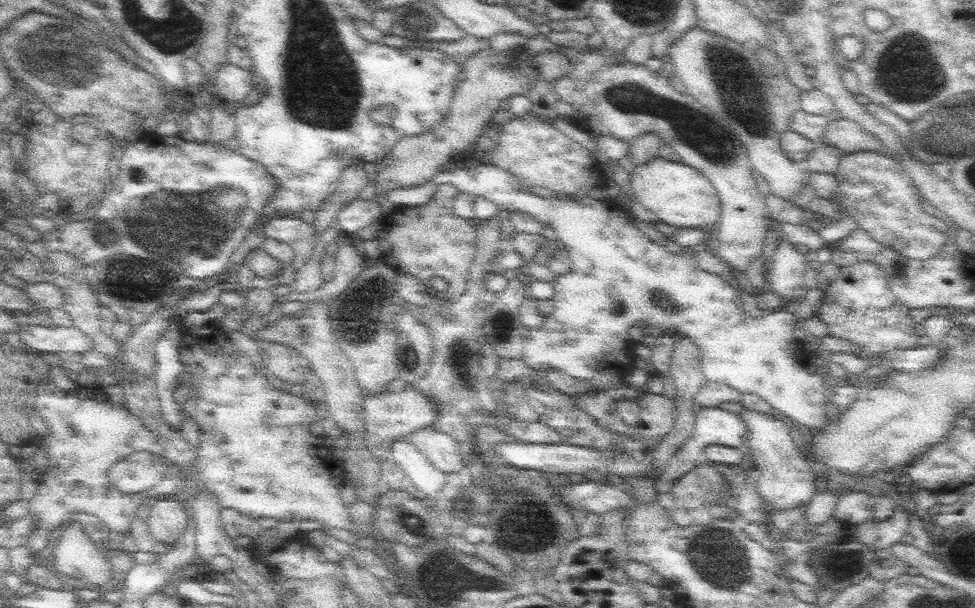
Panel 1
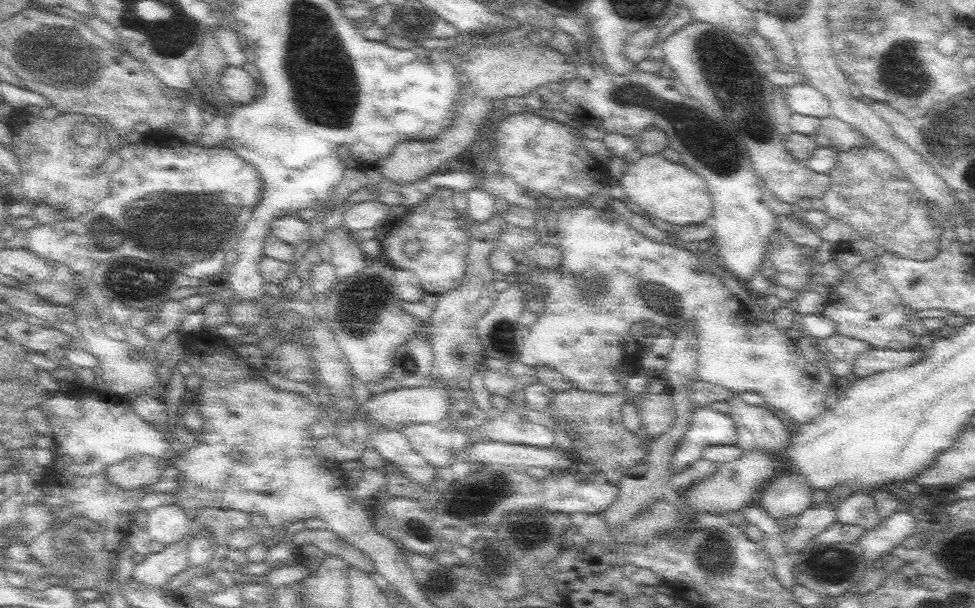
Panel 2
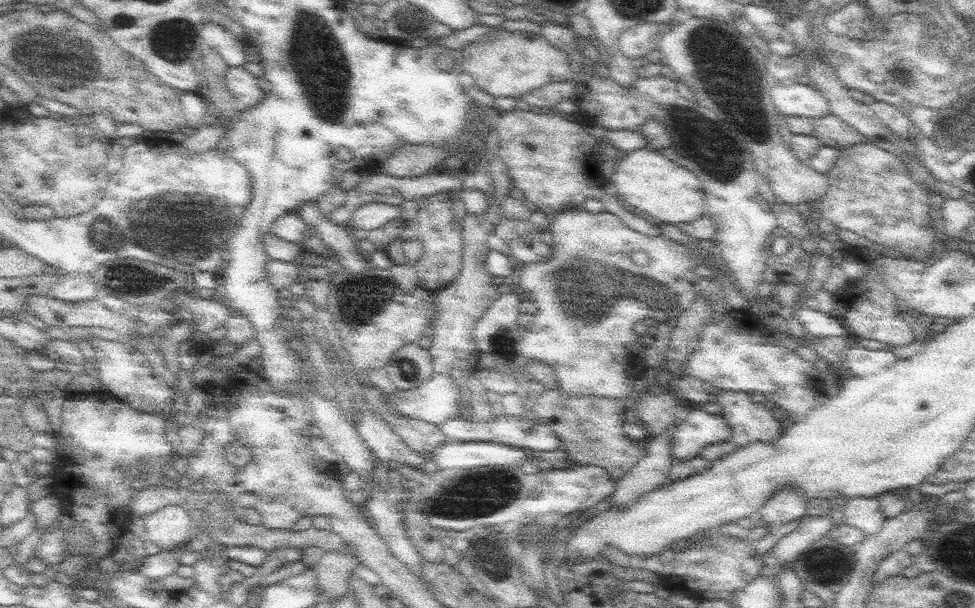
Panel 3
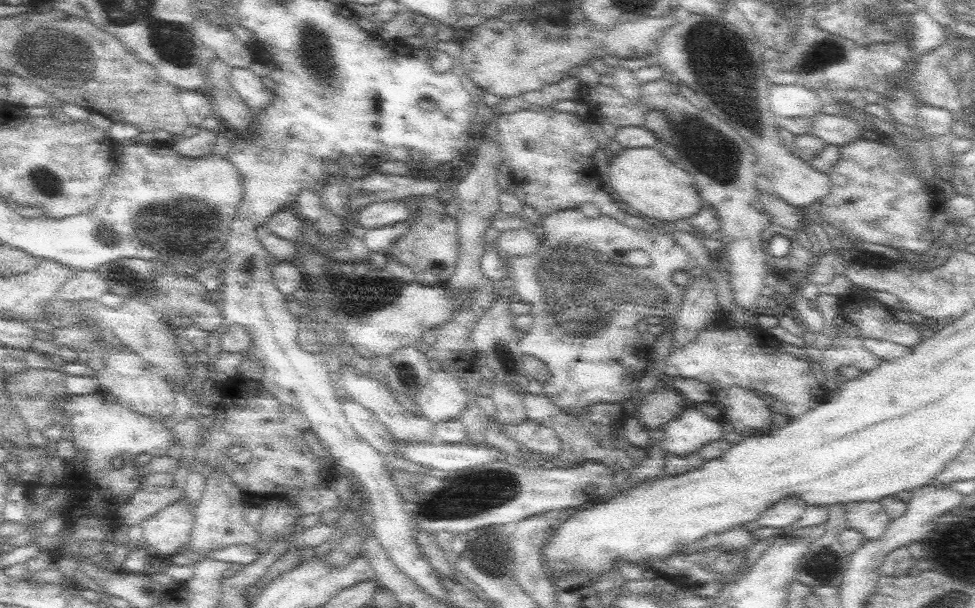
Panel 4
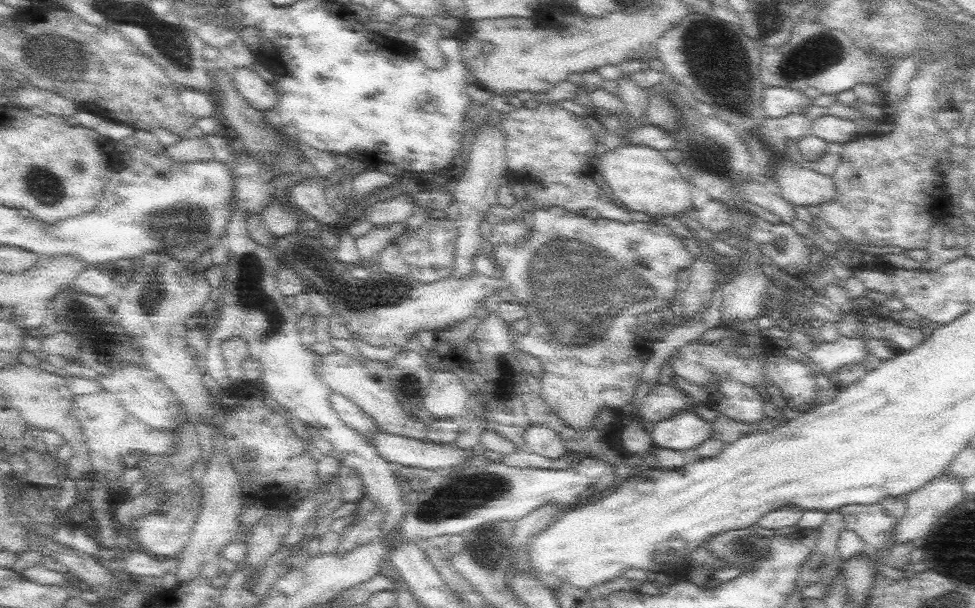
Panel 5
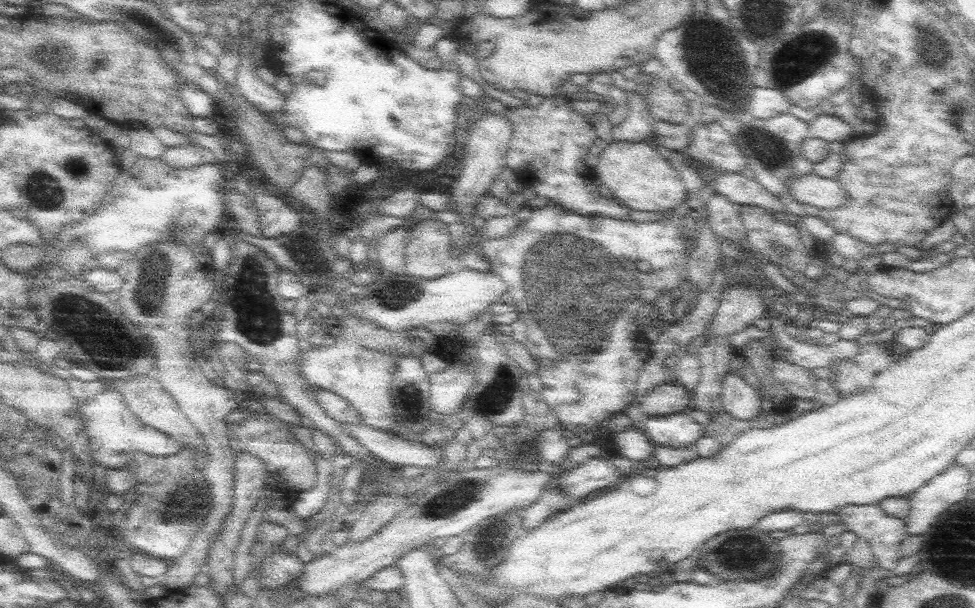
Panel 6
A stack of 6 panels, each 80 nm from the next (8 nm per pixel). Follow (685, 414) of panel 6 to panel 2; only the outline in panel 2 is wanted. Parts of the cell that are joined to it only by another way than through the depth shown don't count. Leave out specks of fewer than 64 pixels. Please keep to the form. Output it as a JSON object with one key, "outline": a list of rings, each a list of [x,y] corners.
{"outline":[[[710,407],[695,409],[688,432],[682,437],[672,458],[670,477],[686,471],[703,458],[705,448],[716,444],[737,444],[734,419]]]}

